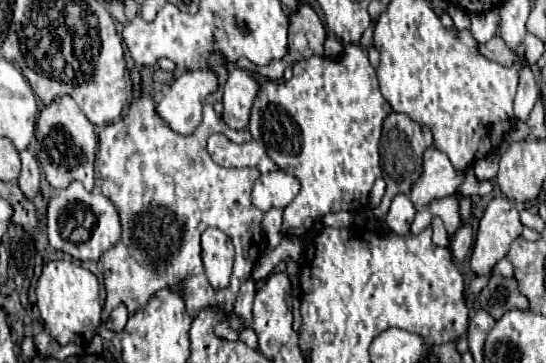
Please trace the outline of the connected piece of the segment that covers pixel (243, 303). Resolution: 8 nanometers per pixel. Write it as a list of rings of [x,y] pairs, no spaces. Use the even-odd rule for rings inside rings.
[[[250,278],[241,286],[239,295],[234,304],[233,312],[242,317],[246,327],[250,327],[252,325],[252,306],[255,293],[255,282]]]

